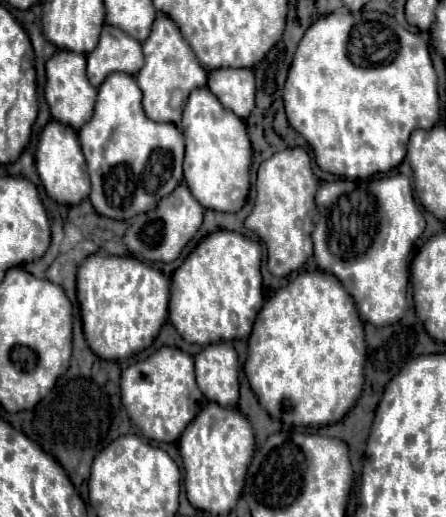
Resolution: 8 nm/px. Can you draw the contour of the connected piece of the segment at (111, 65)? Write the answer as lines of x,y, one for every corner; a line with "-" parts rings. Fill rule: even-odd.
104,25
98,47
86,55
88,59
88,79
94,87
116,71
136,75
144,65
144,55
140,51
140,41
132,39
118,27

